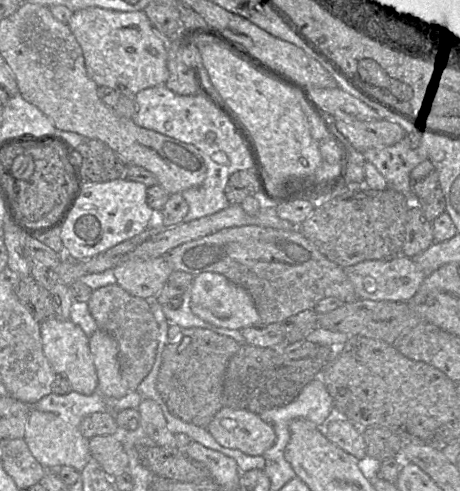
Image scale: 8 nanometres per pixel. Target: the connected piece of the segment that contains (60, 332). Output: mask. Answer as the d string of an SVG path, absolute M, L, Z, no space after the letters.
M49 317L39 323L43 352L55 374L65 377L72 391L79 394L91 395L98 391L96 370L89 348L89 337L82 328L70 319L60 320L57 317Z

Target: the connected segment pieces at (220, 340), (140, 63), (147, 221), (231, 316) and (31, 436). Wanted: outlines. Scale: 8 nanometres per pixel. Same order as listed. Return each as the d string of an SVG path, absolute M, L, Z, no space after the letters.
M201 327L183 328L162 352L162 363L156 379L156 390L168 411L183 422L208 427L223 407L223 385L227 364L240 348L228 336Z
M88 7L74 11L68 26L82 48L87 74L98 86L134 97L145 88L167 81L167 40L156 32L143 10Z
M127 178L83 184L81 194L60 229L65 249L78 260L95 257L140 234L155 222L156 211L147 204L147 187Z
M203 272L192 281L192 312L202 320L222 328L241 330L260 323L260 317L249 292L216 272Z
M31 408L26 423L24 440L34 458L48 470L71 466L80 472L92 458L88 439L82 436L79 427L72 426L54 413L41 412Z

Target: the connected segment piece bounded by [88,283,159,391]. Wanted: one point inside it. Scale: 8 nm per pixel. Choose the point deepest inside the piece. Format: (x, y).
(129, 319)

